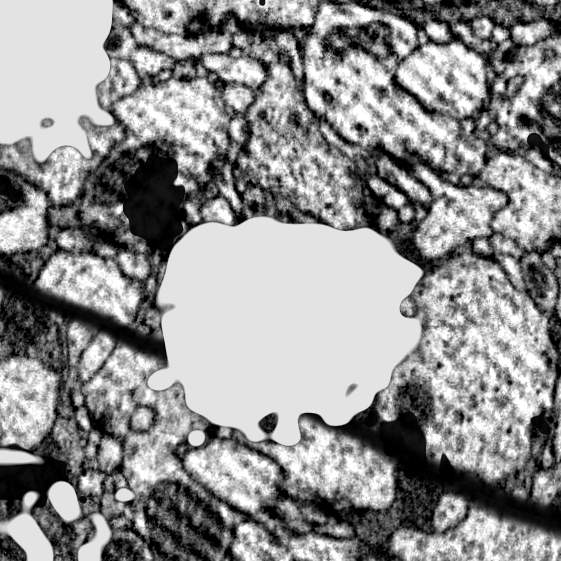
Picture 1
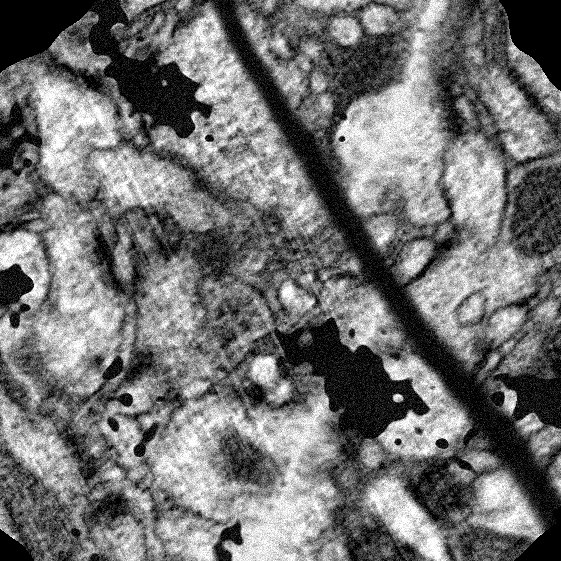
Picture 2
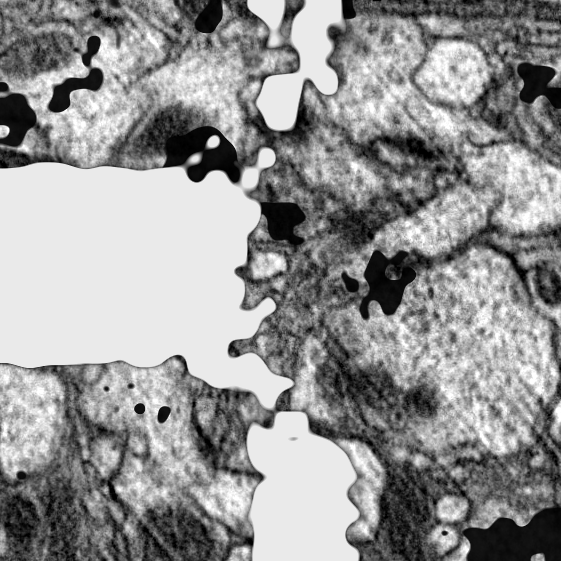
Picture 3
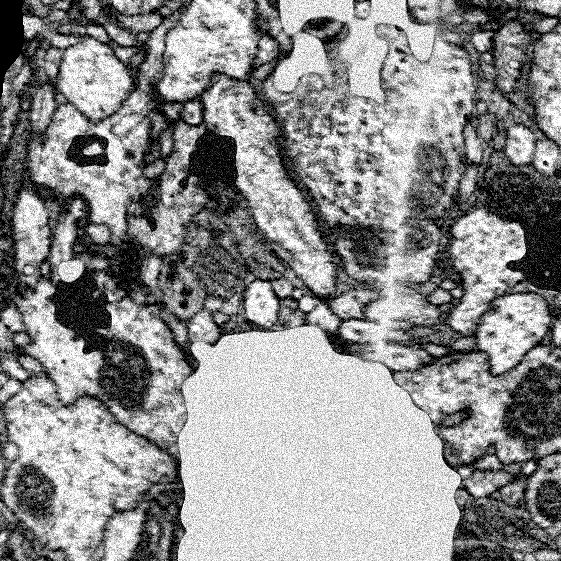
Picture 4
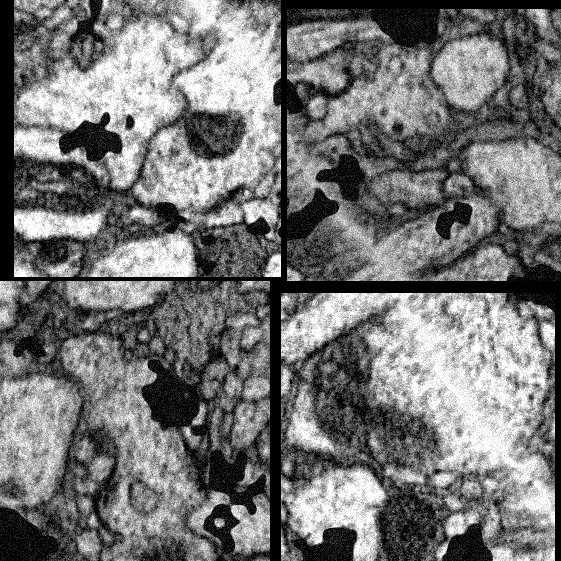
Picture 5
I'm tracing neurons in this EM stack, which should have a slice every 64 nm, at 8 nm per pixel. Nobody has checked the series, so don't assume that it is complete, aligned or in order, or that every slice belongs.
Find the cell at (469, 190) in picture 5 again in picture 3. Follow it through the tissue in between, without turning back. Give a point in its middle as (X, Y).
(444, 178)

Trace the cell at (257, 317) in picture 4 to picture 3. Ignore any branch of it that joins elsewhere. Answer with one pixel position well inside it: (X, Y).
(263, 266)

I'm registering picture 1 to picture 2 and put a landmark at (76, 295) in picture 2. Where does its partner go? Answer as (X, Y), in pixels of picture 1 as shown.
(392, 113)

